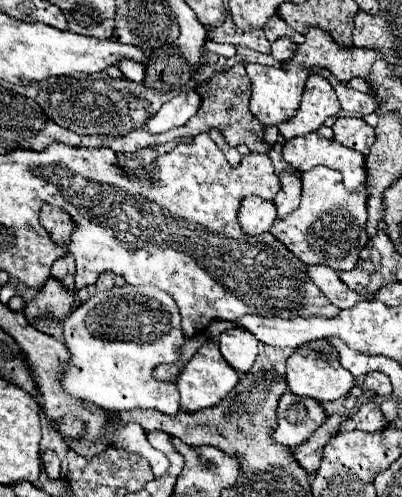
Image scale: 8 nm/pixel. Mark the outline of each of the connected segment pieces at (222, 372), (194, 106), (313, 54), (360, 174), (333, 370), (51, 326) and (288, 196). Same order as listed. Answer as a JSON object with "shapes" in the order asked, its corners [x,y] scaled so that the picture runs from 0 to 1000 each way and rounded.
{"shapes":[[[[517,680],[502,700],[478,716],[478,724],[453,740],[438,777],[448,785],[453,809],[448,821],[468,825],[468,829],[493,829],[522,817],[537,817],[567,789],[577,789],[577,781],[592,773],[592,748],[582,740],[572,740],[572,732],[562,732],[562,724],[552,724],[552,712],[542,704],[542,684]]],[[[468,181],[433,193],[368,241],[368,266],[403,270],[438,254],[463,249],[493,225],[493,213],[498,213],[498,193],[488,189],[488,181]]],[[[761,56],[756,85],[741,89],[741,101],[721,121],[706,125],[706,137],[682,133],[647,133],[647,129],[612,129],[617,153],[627,161],[627,197],[622,197],[622,225],[652,245],[652,249],[697,249],[701,241],[716,241],[731,233],[731,221],[741,217],[741,201],[751,193],[751,177],[771,153],[771,141],[781,133],[821,141],[846,165],[871,165],[876,157],[910,161],[925,145],[925,129],[935,121],[935,101],[925,97],[886,97],[886,93],[851,93],[831,76],[821,76],[801,56]]],[[[786,266],[711,286],[711,290],[706,290],[706,322],[721,326],[721,330],[731,330],[731,338],[746,342],[746,346],[761,346],[761,342],[771,342],[771,338],[781,338],[781,334],[791,334],[791,330],[816,334],[816,338],[826,338],[826,342],[851,346],[861,382],[871,382],[871,386],[886,386],[891,378],[920,382],[920,370],[915,370],[915,338],[910,338],[910,314],[905,314],[900,306],[886,306],[886,302],[876,302],[876,298],[861,298],[861,294],[841,290],[836,282],[811,282],[811,278],[791,274]]],[[[776,684],[731,704],[711,728],[711,769],[716,781],[741,797],[766,797],[781,805],[841,805],[866,793],[881,777],[881,757],[851,740],[841,704],[816,684]]],[[[124,559],[119,571],[95,584],[95,596],[60,620],[60,632],[90,664],[154,680],[154,636],[179,628],[184,612],[199,612],[189,596],[174,596],[134,559]]],[[[711,346],[711,354],[701,354],[697,366],[701,366],[701,378],[687,390],[687,398],[682,398],[682,414],[687,414],[692,439],[711,439],[746,410],[746,386],[751,386],[751,378],[746,378],[746,350]]]]}

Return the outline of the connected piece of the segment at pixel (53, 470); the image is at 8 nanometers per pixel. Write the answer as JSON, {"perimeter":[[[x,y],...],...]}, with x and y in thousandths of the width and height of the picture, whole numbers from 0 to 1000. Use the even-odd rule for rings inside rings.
{"perimeter":[[[119,909],[119,913],[109,913],[104,934],[109,934],[109,942],[114,942],[114,950],[119,950],[119,958],[124,958],[129,966],[149,958],[149,926],[144,926],[139,909]]]}

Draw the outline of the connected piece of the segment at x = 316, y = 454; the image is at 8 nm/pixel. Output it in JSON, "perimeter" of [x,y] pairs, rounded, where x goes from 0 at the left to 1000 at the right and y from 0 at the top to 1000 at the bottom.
{"perimeter":[[[816,837],[816,845],[791,861],[791,869],[781,869],[761,889],[751,889],[746,897],[726,901],[726,918],[731,926],[766,950],[766,954],[786,954],[791,934],[801,926],[801,901],[811,897],[811,889],[831,877],[831,861],[841,861],[841,845],[851,845],[846,837]]]}

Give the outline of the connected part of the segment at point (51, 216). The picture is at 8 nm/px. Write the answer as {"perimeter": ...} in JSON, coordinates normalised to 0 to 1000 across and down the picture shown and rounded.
{"perimeter":[[[109,410],[100,423],[100,451],[124,471],[139,491],[169,495],[179,467],[189,463],[189,447],[169,435],[164,423],[134,419],[129,410]]]}

